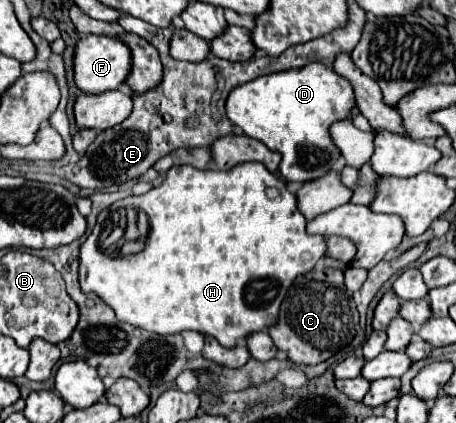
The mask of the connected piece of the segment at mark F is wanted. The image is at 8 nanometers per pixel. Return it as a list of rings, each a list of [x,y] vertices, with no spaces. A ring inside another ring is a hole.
[[[84,35],[76,45],[74,55],[74,79],[76,85],[84,93],[104,93],[118,89],[120,83],[126,81],[128,73],[132,69],[132,53],[124,41],[118,37],[106,37],[106,35]]]

